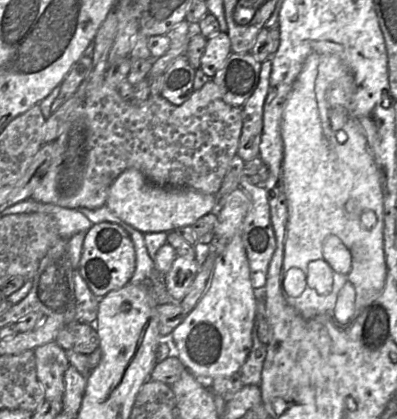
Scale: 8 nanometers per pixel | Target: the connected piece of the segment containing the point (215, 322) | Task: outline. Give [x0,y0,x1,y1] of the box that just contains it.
[172,187,256,377]

